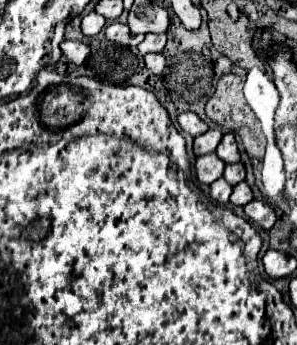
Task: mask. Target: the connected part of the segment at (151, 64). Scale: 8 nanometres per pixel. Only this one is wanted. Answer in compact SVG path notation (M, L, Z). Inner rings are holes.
M146 54L144 56L144 60L146 60L146 68L152 72L152 74L162 74L162 70L164 70L164 66L166 66L166 58L162 56L162 54Z

